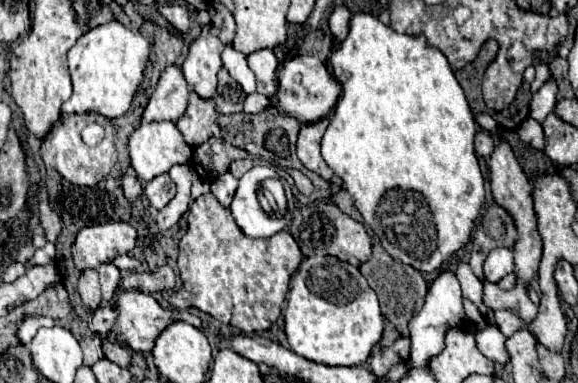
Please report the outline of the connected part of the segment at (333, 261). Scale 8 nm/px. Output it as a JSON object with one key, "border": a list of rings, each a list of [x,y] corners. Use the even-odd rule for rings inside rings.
{"border":[[[333,256],[305,258],[291,276],[285,334],[291,350],[327,366],[361,366],[383,336],[383,314],[377,294],[359,268]]]}

